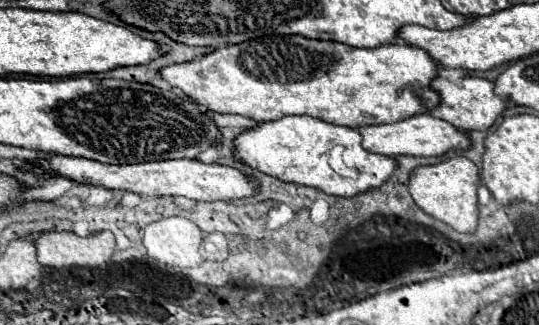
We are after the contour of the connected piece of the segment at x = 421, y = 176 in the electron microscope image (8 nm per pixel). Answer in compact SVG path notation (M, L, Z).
M454 155L436 165L416 167L410 173L410 195L416 205L428 215L444 221L460 233L474 233L478 223L478 197L476 187L480 185L478 167L464 155Z

